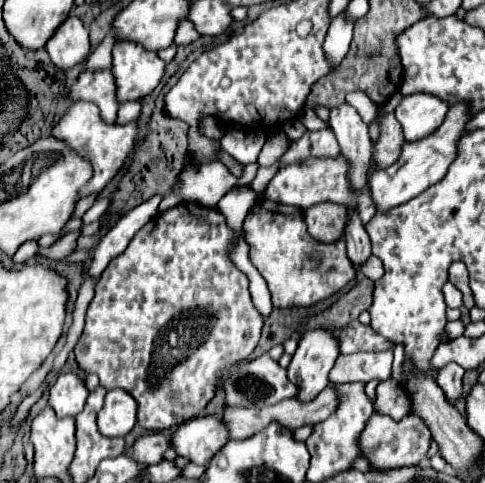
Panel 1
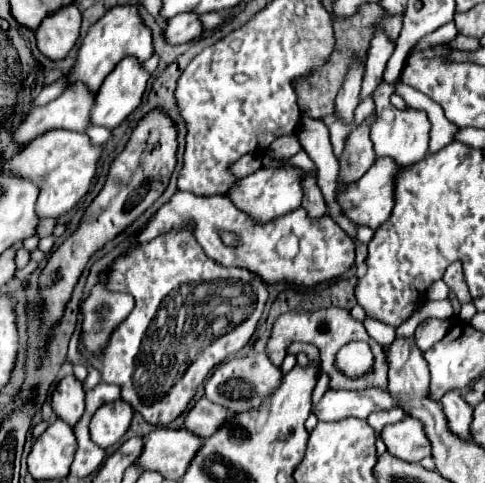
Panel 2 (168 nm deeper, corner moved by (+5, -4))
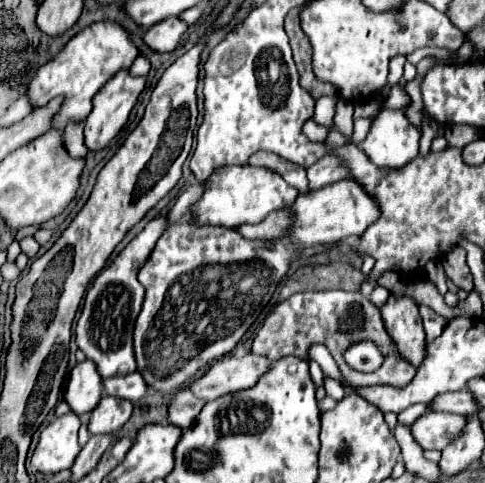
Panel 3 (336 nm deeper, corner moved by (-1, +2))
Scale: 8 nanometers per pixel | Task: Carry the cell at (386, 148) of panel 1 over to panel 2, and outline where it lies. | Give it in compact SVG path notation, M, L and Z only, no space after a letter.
M369 117L345 139L345 147L339 161L339 177L337 183L353 183L365 175L365 171L375 163L373 159L373 143L369 139L369 127L375 117Z

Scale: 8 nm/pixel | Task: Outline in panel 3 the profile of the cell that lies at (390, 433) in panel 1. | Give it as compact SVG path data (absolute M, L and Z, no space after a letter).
M427 411L411 425L411 435L415 437L423 451L427 449L441 451L453 437L459 435L463 425L465 425L463 415Z

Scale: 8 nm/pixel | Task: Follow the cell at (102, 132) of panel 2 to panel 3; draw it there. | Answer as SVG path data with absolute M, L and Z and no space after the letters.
M69 121L67 129L65 129L65 147L73 157L85 157L87 147L83 141L83 121Z

